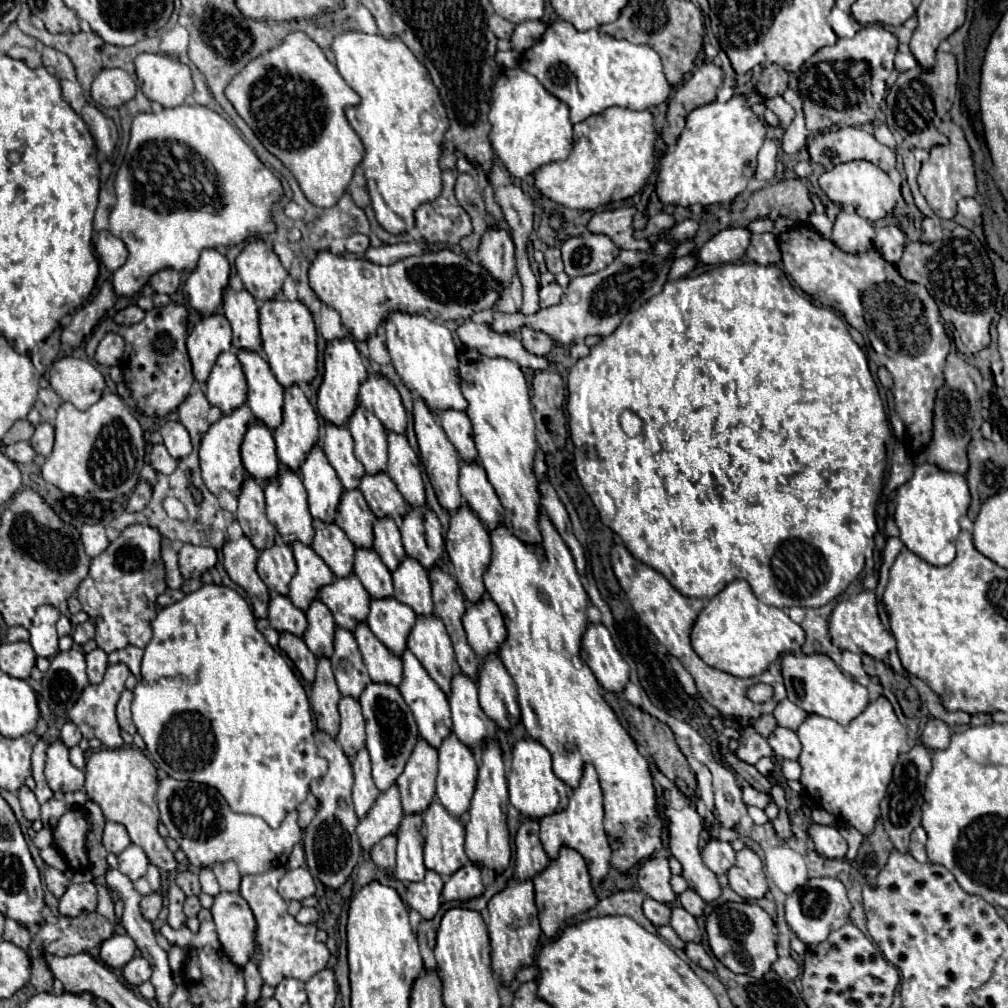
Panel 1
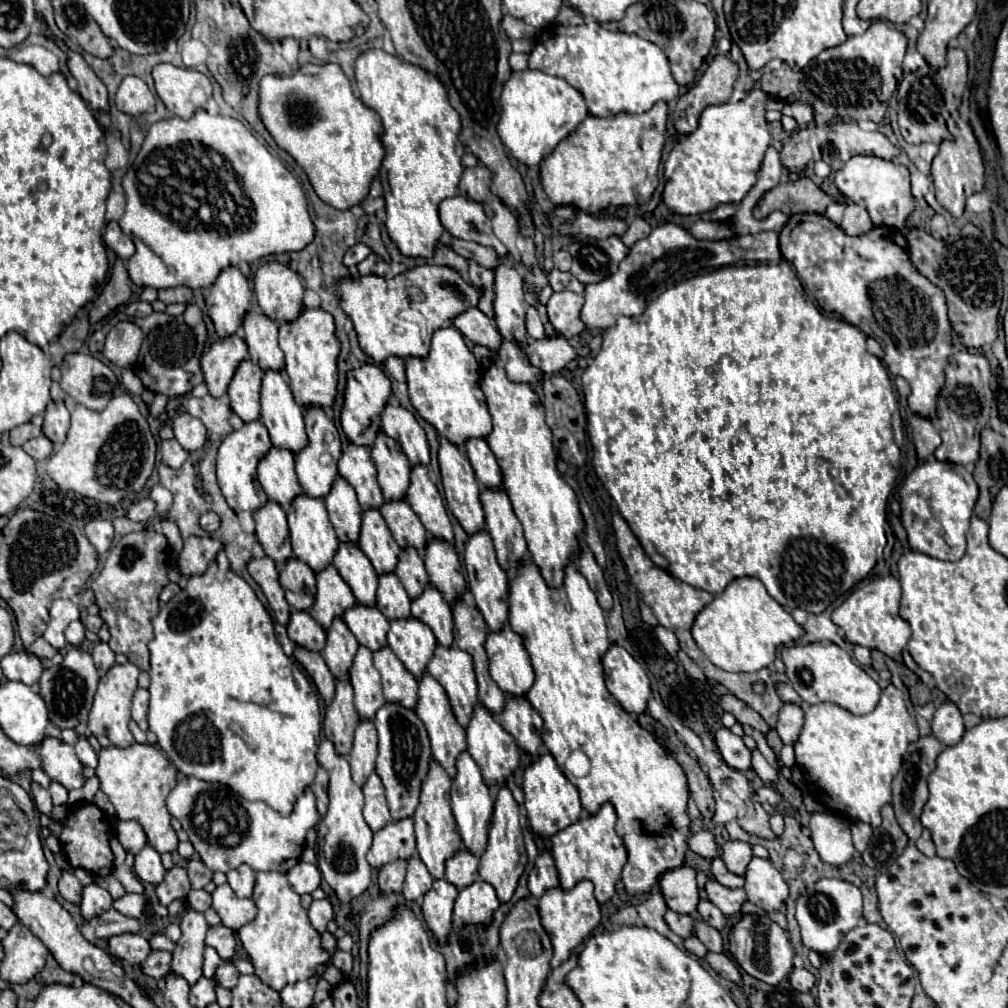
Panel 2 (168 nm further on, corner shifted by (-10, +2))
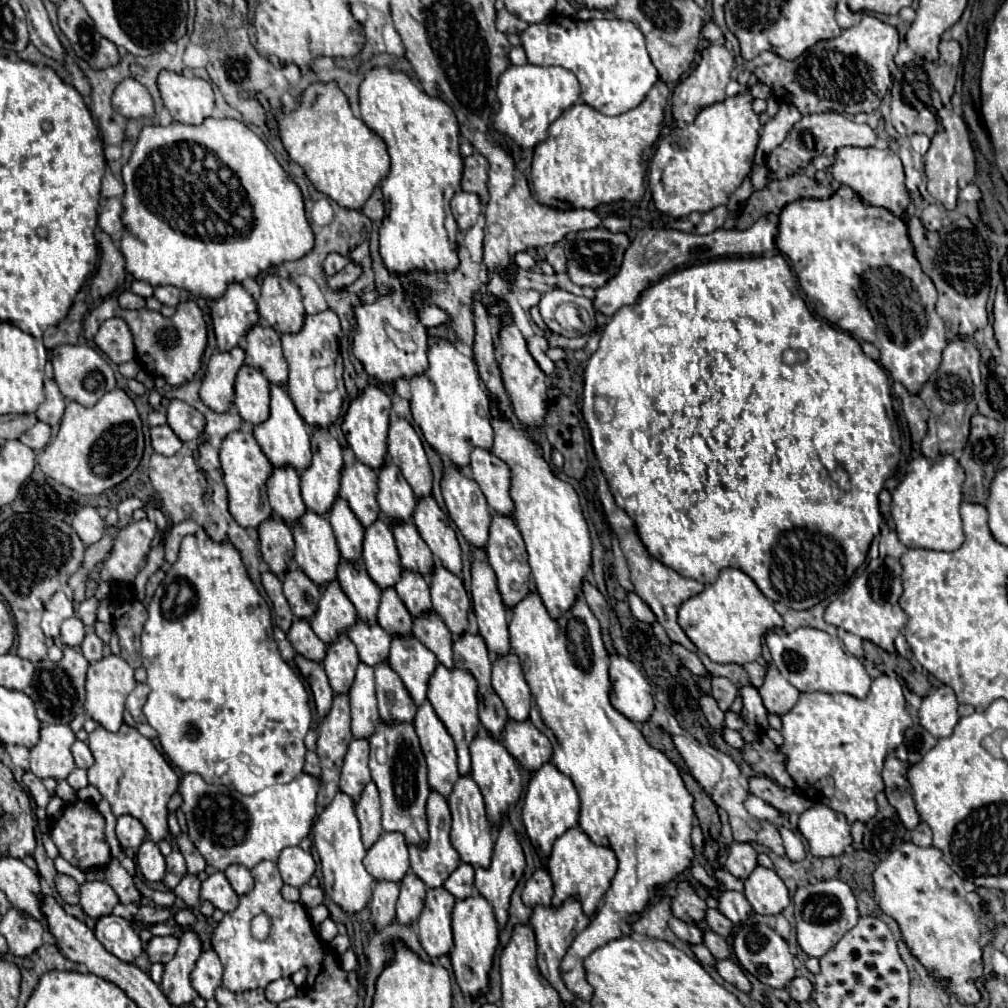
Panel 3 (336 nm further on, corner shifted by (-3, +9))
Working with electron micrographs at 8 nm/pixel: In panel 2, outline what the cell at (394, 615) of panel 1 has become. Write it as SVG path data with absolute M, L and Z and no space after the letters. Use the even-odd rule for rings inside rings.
M415 616L393 618L389 620L389 626L391 626L387 632L389 648L415 678L421 678L435 650L437 642L435 634L425 622L421 622Z

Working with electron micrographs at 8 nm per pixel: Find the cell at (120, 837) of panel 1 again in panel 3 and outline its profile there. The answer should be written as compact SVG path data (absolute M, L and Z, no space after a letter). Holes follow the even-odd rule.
M122 815L118 817L118 825L116 825L116 835L120 845L138 849L142 845L142 841L148 837L146 829L142 827L142 823L138 819L134 819L132 815Z

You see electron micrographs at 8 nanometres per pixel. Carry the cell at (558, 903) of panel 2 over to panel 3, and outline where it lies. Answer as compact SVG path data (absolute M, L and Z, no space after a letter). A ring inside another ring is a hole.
M568 899L562 907L554 909L554 907L542 907L536 905L532 911L532 919L530 919L530 927L534 929L536 935L536 945L538 945L538 967L540 973L544 975L544 979L558 991L560 1001L564 1007L570 1007L572 1001L576 999L576 995L562 983L562 975L560 975L560 963L562 963L562 955L566 955L570 943L574 941L574 937L578 933L582 933L588 927L590 919L584 915L580 903L576 899Z

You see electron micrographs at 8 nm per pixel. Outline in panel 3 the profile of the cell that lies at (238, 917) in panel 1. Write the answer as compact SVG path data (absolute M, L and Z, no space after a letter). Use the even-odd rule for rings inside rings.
M216 871L214 875L210 875L200 889L200 899L202 901L210 901L216 909L228 913L234 911L238 905L238 895L234 893L234 889L230 887L228 879L224 877L222 871Z

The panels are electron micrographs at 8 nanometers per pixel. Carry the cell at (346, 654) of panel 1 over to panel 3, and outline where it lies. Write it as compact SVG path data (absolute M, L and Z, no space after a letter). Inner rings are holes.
M360 663L354 685L350 689L352 733L356 739L368 739L374 735L374 727L380 721L376 695L374 695L374 669Z

